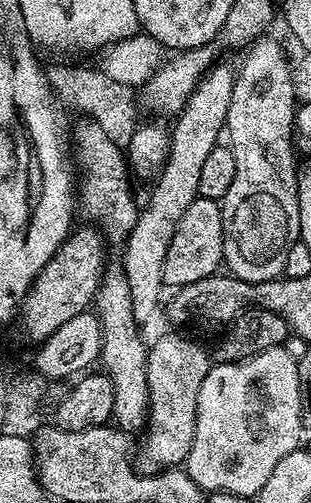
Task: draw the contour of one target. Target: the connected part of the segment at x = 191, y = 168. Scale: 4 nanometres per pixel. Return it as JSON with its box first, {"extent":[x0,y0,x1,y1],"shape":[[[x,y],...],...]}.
{"extent":[119,62,234,326],"shape":[[[218,62],[195,86],[191,98],[185,103],[185,109],[176,117],[177,125],[172,125],[169,157],[152,185],[154,188],[149,196],[149,205],[146,208],[144,205],[138,211],[135,226],[124,242],[125,257],[120,257],[119,263],[127,274],[127,286],[131,286],[131,302],[138,325],[145,326],[156,314],[161,304],[161,291],[166,291],[163,262],[167,259],[167,248],[171,246],[171,238],[175,238],[175,230],[183,214],[187,214],[187,206],[191,206],[201,192],[203,162],[207,162],[211,150],[218,147],[220,140],[217,139],[225,132],[234,75],[232,67],[229,69],[224,62]]]}

